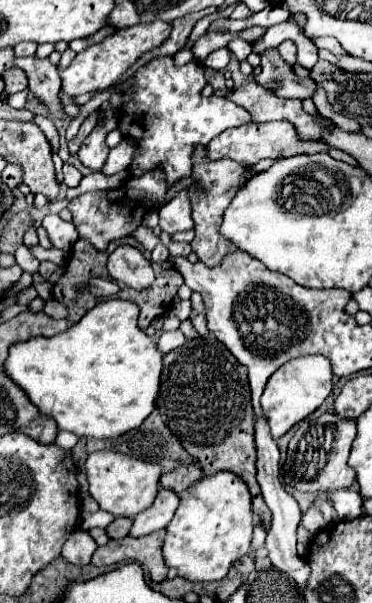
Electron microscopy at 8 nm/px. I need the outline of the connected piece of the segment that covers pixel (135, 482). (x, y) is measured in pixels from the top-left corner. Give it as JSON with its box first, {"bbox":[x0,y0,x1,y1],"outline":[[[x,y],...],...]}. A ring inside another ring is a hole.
{"bbox":[85,451,161,517],"outline":[[[97,451],[89,453],[85,461],[89,493],[99,503],[99,507],[115,517],[133,517],[147,509],[159,491],[161,467],[151,465],[117,451]]]}

